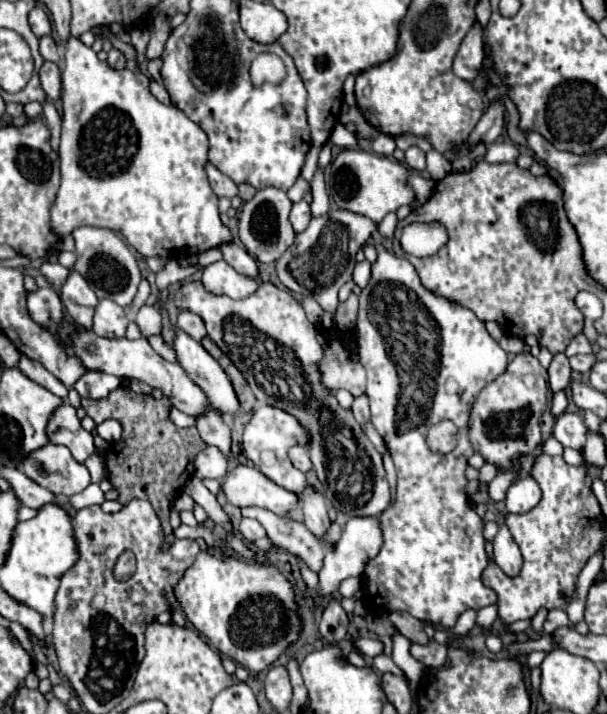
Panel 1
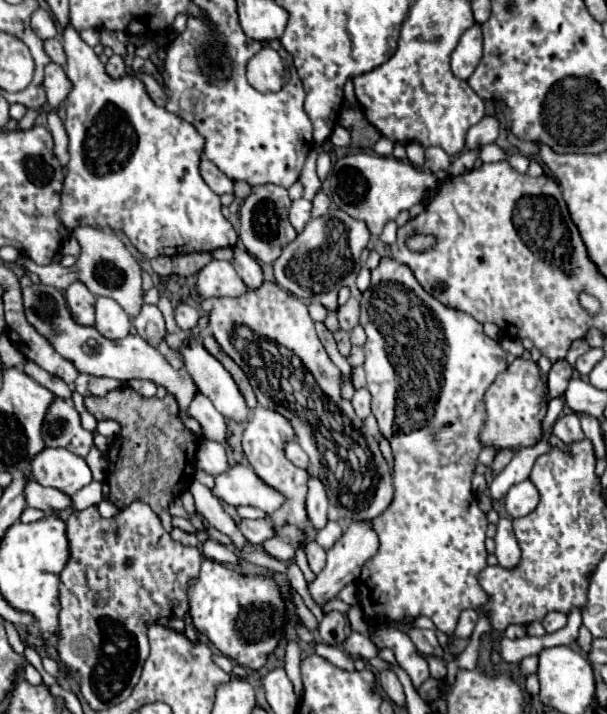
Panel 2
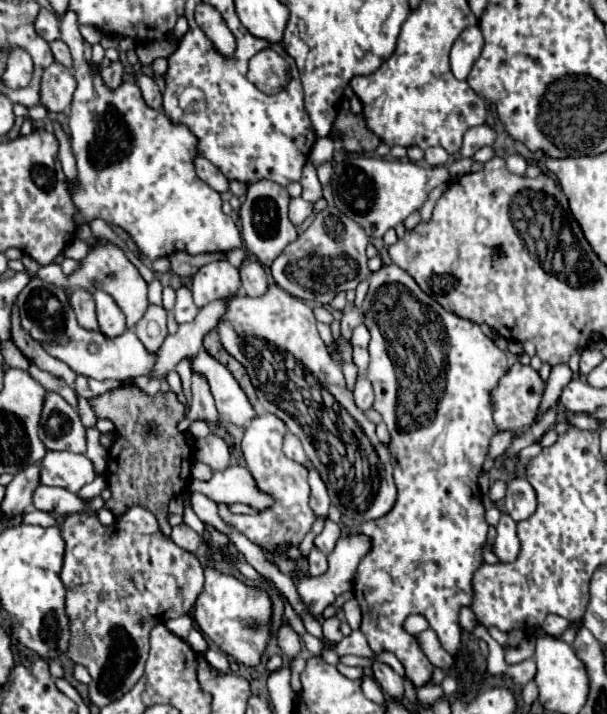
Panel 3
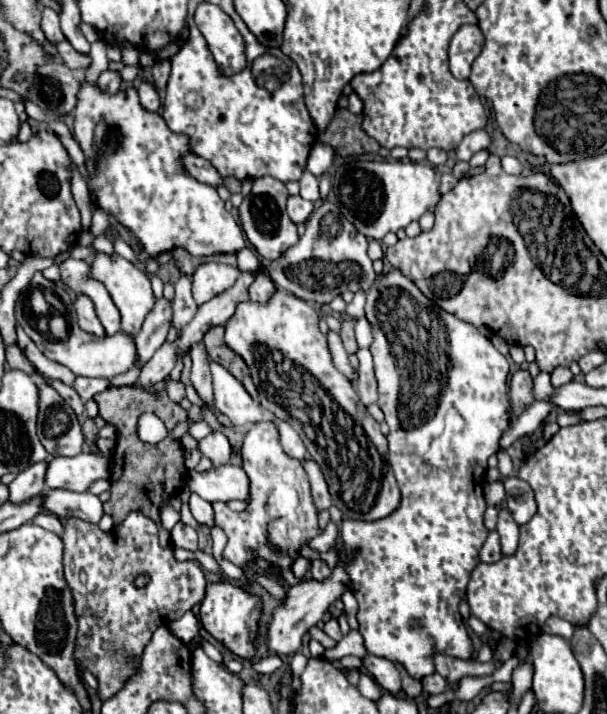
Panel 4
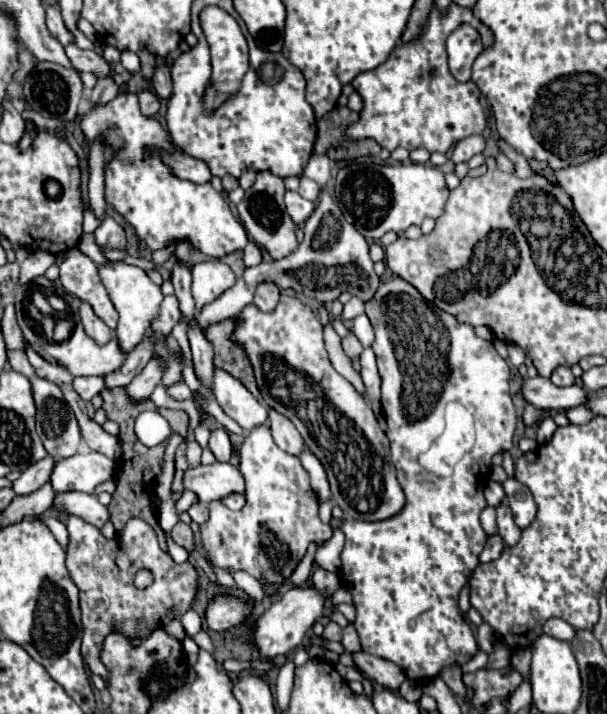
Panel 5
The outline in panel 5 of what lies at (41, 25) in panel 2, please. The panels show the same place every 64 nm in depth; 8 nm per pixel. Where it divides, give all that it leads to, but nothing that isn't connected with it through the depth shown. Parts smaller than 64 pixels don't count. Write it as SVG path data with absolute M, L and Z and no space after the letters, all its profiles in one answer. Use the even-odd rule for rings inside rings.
M48 6L46 8L46 26L50 30L50 34L62 44L70 44L72 42L72 34L68 34L68 30L64 30L64 22L62 22L62 14L58 8L54 6Z

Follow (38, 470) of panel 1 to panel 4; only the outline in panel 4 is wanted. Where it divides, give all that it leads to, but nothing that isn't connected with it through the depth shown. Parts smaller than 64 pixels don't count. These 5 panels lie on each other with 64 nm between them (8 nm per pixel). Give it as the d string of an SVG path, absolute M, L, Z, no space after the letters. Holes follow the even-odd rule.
M100 454L56 456L48 462L46 486L86 492L86 488L100 478L110 478L110 462Z

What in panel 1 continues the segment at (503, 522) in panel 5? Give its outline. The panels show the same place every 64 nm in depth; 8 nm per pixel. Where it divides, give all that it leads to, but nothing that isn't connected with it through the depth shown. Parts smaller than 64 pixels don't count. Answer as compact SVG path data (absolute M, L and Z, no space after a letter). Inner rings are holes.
M504 524L500 526L492 544L494 544L494 560L502 568L502 572L510 578L518 576L520 568L522 568L522 554Z

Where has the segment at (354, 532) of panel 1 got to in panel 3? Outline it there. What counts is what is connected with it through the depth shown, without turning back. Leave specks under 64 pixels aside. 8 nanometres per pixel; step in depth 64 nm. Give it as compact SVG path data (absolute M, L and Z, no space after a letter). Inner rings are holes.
M348 534L348 536L342 536L336 542L336 548L328 554L328 570L324 574L320 574L320 576L306 576L306 578L302 578L302 582L298 584L298 592L300 592L304 604L308 604L308 610L314 616L320 616L322 610L330 602L334 602L342 592L352 590L356 568L358 568L360 560L370 552L370 548L372 548L372 540L366 534Z

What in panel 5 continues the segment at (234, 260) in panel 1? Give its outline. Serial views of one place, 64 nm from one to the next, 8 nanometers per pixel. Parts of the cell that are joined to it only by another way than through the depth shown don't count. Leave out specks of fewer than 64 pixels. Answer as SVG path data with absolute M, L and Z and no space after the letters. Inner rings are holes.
M260 282L260 284L256 286L254 304L256 304L260 310L264 310L264 312L274 310L278 298L280 298L280 290L278 290L276 284L272 284L272 282Z

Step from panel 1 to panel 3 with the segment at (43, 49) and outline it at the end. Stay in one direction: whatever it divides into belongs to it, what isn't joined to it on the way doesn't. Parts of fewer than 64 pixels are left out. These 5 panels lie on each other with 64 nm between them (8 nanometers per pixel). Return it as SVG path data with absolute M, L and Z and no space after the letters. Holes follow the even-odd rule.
M62 40L50 42L50 50L52 50L56 62L60 62L60 64L66 66L66 68L72 68L72 56L70 56L70 50L68 50L68 46L66 46Z

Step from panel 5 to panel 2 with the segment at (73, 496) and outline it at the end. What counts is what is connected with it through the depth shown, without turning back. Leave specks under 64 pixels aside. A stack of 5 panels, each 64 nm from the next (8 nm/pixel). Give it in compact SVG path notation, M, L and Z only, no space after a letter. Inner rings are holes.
M28 478L24 486L24 498L30 508L38 508L42 512L62 512L72 506L70 496L60 494L60 490L52 490L46 486L40 486L36 480Z

